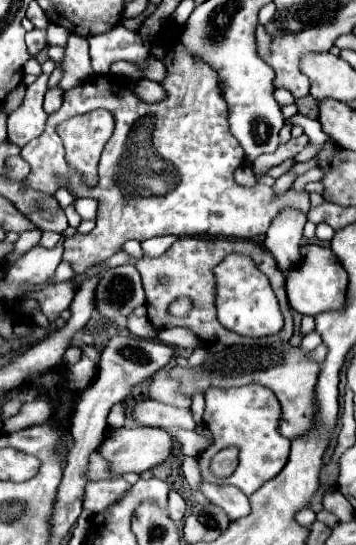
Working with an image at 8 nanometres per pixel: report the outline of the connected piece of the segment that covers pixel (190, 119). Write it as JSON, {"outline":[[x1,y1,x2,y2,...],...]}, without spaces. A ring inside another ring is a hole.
{"outline":[[173,38,171,42,171,52,173,60,167,64,167,76,161,82,165,88,167,96,165,100,157,104,147,104,139,100,137,96,131,94,127,86,115,88,111,82,105,84,99,82,99,78,93,78,89,82,83,82,71,90,65,92,63,106,59,112,51,114,47,118,47,128,45,132,25,144,21,148,21,156,29,162,31,172,27,176,27,184,35,190,41,190,45,194,53,194,59,184,55,182,55,176,67,176,69,186,73,188,75,196,85,196,85,198,99,198,101,200,101,210,97,214,97,226,89,234,75,234,73,238,67,238,63,242,65,254,63,258,71,262,75,274,83,274,89,266,113,256,127,240,147,240,155,236,195,236,195,234,207,234,207,236,227,236,227,238,255,238,259,234,265,234,271,220,277,216,277,212,285,206,297,208,307,214,309,210,309,194,307,192,295,192,289,188,281,196,275,196,273,188,257,182,255,186,239,186,233,180,233,170,243,164,243,148,237,142,237,138,229,132,229,122,227,122,227,104,225,98,221,96,221,86,217,80,217,72,205,60,199,56,189,54,189,50,181,44,179,38],[105,108,113,112,115,116,115,130,109,142,105,144,105,150,99,160,99,182,95,186,87,186,83,176,71,168,65,160,65,148,63,140,57,134,57,126,73,116,87,114,91,110]]}

